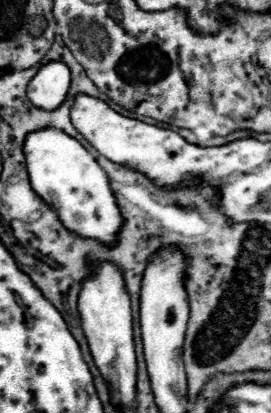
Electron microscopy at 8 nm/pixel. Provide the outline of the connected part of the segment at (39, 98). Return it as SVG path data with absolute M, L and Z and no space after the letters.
M64 62L44 64L28 84L28 100L44 110L58 108L70 88L70 68Z

